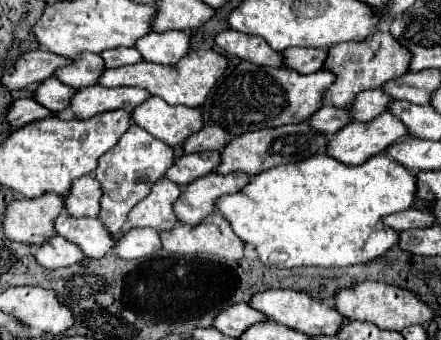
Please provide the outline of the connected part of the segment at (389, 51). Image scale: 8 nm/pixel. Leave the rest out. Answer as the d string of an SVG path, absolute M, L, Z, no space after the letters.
M377 31L375 35L371 35L371 39L365 39L363 43L339 43L329 49L329 57L325 63L325 69L335 71L337 75L335 83L325 95L325 103L347 107L355 101L357 93L365 89L379 89L387 81L405 75L409 71L409 61L411 51L407 51L407 47L403 47L389 31Z

